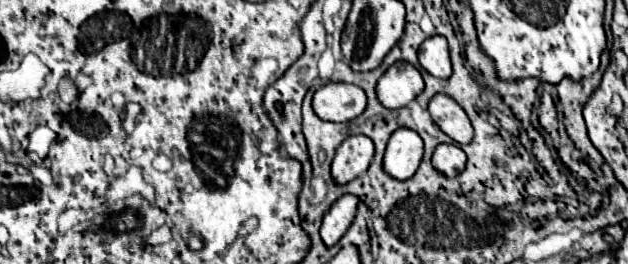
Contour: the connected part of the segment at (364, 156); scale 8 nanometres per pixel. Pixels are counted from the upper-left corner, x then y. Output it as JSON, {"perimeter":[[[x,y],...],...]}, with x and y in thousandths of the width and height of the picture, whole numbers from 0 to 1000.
{"perimeter":[[[559,508],[537,561],[537,583],[527,621],[527,659],[537,697],[553,697],[581,652],[594,606],[597,553],[581,508]]]}

